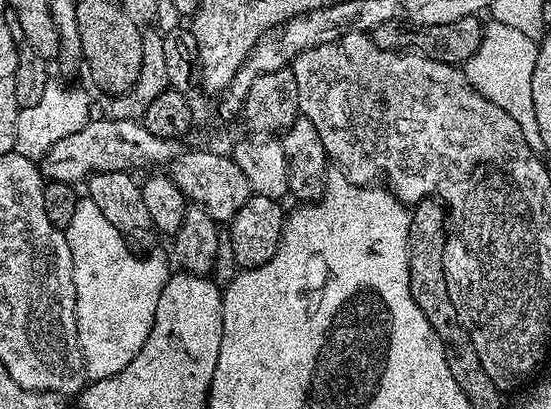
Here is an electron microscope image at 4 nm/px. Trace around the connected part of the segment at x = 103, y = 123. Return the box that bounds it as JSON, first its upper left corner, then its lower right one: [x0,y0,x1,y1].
[40,116,180,184]

